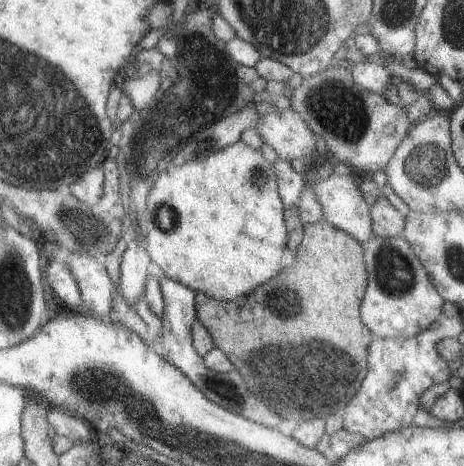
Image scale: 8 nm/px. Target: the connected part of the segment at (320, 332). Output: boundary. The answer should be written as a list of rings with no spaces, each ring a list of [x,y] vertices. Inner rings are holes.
[[[320,220],[304,225],[297,249],[296,259],[288,267],[248,295],[234,301],[220,301],[202,292],[197,292],[195,297],[197,320],[211,335],[214,346],[242,373],[248,391],[272,403],[276,415],[292,419],[295,425],[304,423],[304,419],[316,419],[316,415],[332,415],[332,411],[340,411],[340,407],[348,405],[367,374],[368,347],[375,337],[360,321],[360,301],[366,293],[368,279],[362,259],[363,245],[349,233]],[[276,343],[302,345],[278,347]]]

